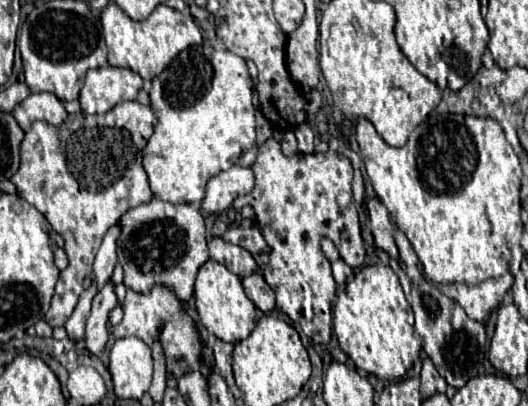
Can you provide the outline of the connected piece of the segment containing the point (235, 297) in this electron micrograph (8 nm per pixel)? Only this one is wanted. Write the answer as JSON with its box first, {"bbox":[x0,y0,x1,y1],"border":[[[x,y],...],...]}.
{"bbox":[195,259,255,343],"border":[[[209,259],[197,273],[195,281],[195,301],[197,301],[197,311],[199,319],[205,325],[209,333],[219,337],[221,341],[229,343],[239,343],[245,337],[249,337],[251,329],[255,327],[255,305],[253,301],[245,295],[241,279],[233,275],[225,265]]]}

